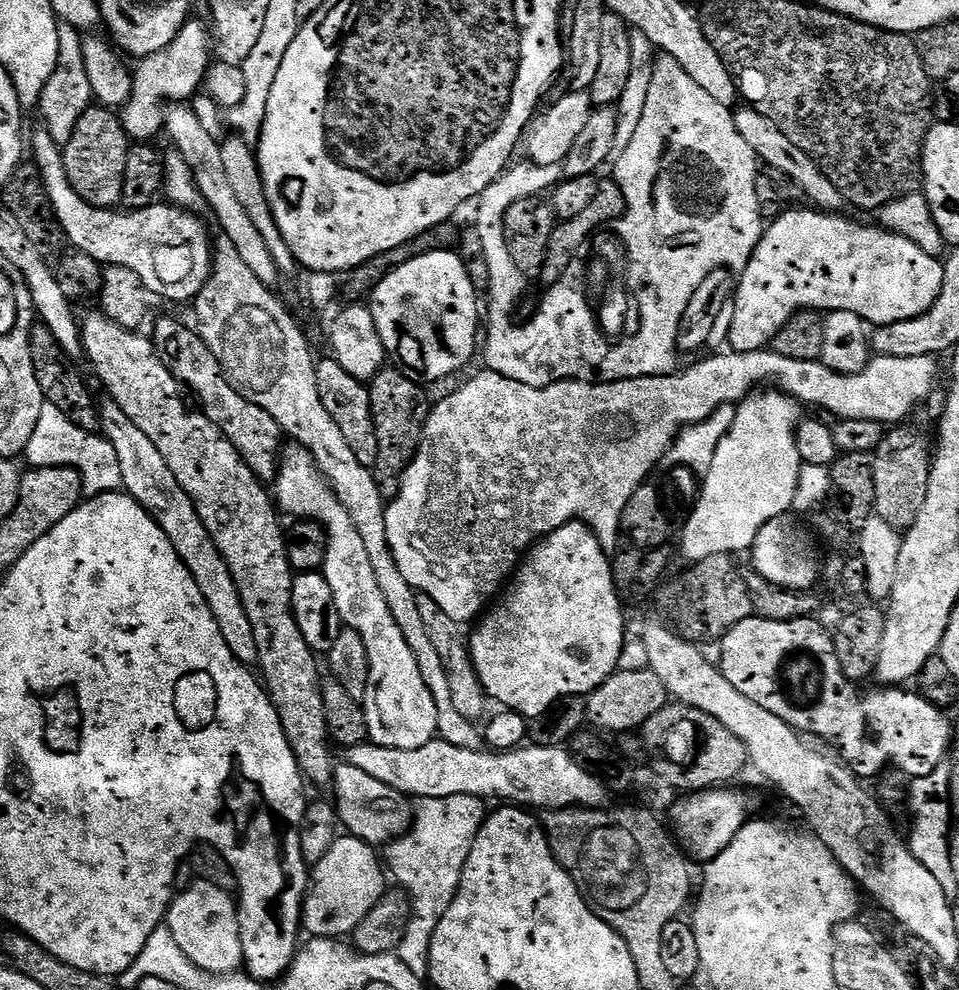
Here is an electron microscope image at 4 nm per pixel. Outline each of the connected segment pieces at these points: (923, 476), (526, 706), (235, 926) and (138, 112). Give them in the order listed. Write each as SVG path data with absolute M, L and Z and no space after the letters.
M908 426L889 427L872 457L875 515L881 516L883 520L890 522L890 526L899 530L914 526L918 513L922 510L922 502L926 502L933 457L930 440L914 429L904 427Z
M571 520L566 526L554 530L549 536L544 537L535 546L528 549L526 555L521 559L510 583L503 589L502 595L479 617L476 629L470 635L470 651L472 661L476 667L476 673L480 679L480 685L489 701L496 700L507 711L516 712L525 718L535 718L546 710L550 710L552 704L563 696L583 696L593 692L606 678L610 678L613 672L621 667L620 655L624 652L624 612L620 595L616 593L614 578L612 577L612 561L609 553L602 550L598 538L593 534L591 528L580 520Z
M197 879L168 905L166 927L170 934L174 934L174 942L178 942L182 954L186 954L194 966L217 974L241 971L244 951L240 937L240 913L233 893Z
M192 18L182 26L182 30L178 30L178 34L174 38L174 42L170 42L170 46L166 46L154 54L143 57L137 63L140 65L135 65L132 73L132 98L119 113L120 121L124 124L124 133L128 135L129 141L155 141L157 139L155 136L161 135L164 132L164 109L166 105L169 102L191 101L199 93L199 90L205 83L208 70L212 65L210 46L212 47L212 36L209 29L207 32L202 23L196 21L196 18Z

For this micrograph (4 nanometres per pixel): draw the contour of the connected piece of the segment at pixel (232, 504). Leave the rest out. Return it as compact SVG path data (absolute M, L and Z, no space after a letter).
M95 311L96 312L90 313L88 317L83 317L80 325L80 340L84 344L84 354L87 363L92 363L93 370L96 371L101 382L108 387L108 392L112 395L109 396L111 401L124 411L126 416L130 418L130 422L134 422L134 426L138 426L138 430L142 430L142 434L146 434L146 438L150 438L150 442L154 442L154 446L158 446L158 454L162 454L162 458L166 458L166 466L170 466L170 471L173 472L174 478L178 478L178 486L182 486L182 490L186 490L186 494L194 502L194 506L198 510L198 514L202 518L202 522L206 526L210 538L214 538L214 546L218 546L218 554L222 554L222 558L226 562L226 566L230 570L230 574L238 586L238 594L242 598L242 606L246 606L246 618L250 618L250 626L254 629L254 646L258 646L258 668L262 673L262 683L268 695L272 697L272 704L278 710L278 718L282 722L282 730L290 742L290 750L296 756L296 761L300 767L300 775L304 777L309 785L317 784L318 787L327 789L332 783L334 759L332 760L333 745L330 743L328 723L326 722L326 706L322 706L322 690L324 689L322 675L320 676L320 668L322 672L322 664L321 661L320 664L316 661L319 660L317 653L312 651L312 648L306 642L306 638L302 638L302 630L298 630L298 622L294 618L294 610L292 609L292 581L294 579L294 573L290 566L290 562L288 561L286 528L285 525L280 525L279 518L281 519L281 517L278 515L277 505L274 503L269 489L268 492L264 489L267 487L265 487L262 481L257 478L254 474L254 470L250 470L248 463L241 458L238 454L238 450L225 438L222 434L222 430L218 430L218 426L214 426L214 422L207 420L203 412L199 410L193 410L193 412L191 412L191 410L184 405L184 400L180 397L182 386L173 378L170 374L170 370L160 360L160 355L156 353L156 348L152 344L151 339L149 339L147 335L141 334L139 331L118 326L118 322L114 322L110 317L105 316L103 311Z

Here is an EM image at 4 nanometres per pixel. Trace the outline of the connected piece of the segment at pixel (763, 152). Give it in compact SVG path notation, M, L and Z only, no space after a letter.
M751 106L743 107L735 109L734 119L738 134L746 138L746 146L750 146L750 150L754 150L756 157L763 163L765 160L773 168L771 169L773 173L781 172L782 175L789 176L808 195L809 205L825 212L839 213L843 209L840 207L845 207L846 201L844 195L838 190L838 186L834 186L834 182L830 182L830 178L822 174L820 167L806 154L802 154L802 150L798 150L798 146L794 146L794 142L790 142L790 138L786 138L786 134L782 134L782 130L774 126L774 122L770 122L770 118L758 114Z

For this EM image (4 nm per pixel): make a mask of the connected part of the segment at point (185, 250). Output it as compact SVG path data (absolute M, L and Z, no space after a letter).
M47 130L30 136L30 156L40 171L45 194L49 196L64 239L75 251L90 254L101 266L113 264L134 270L153 297L195 301L212 277L214 255L213 237L208 237L208 228L196 217L199 215L195 211L178 208L171 202L157 202L148 208L128 211L93 208L70 186L61 145Z

